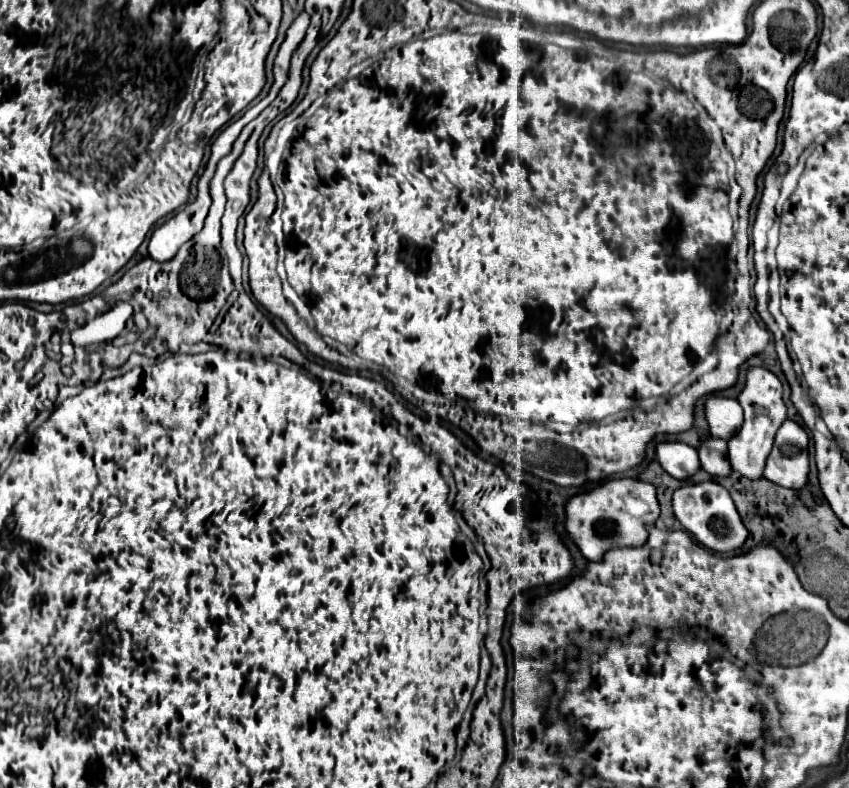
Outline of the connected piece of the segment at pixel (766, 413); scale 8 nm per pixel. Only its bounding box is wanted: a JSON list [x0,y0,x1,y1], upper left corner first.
[728,368,788,478]

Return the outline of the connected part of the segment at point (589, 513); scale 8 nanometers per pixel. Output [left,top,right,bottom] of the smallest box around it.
[566,478,660,562]

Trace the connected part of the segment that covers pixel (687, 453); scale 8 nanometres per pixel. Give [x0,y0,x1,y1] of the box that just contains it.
[656,442,702,480]

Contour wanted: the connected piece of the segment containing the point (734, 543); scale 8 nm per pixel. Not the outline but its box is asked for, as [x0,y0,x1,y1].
[672,482,750,554]

